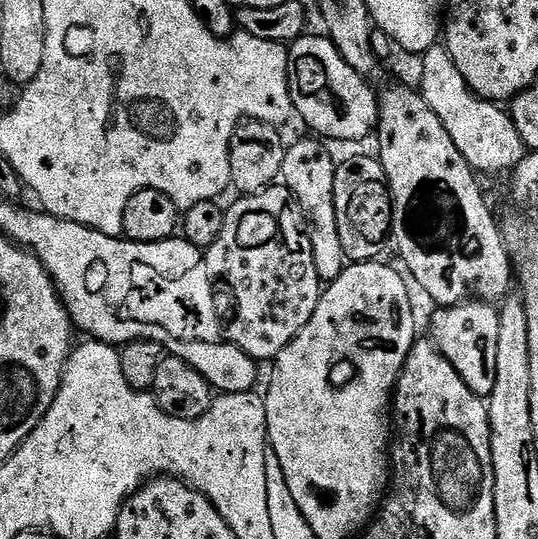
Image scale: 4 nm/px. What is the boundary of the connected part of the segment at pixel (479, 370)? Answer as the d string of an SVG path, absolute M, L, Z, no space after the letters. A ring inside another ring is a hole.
M470 298L459 304L441 306L436 309L438 312L433 316L433 333L431 339L437 345L437 349L443 354L451 366L467 382L469 389L482 398L488 398L493 395L495 390L495 354L499 346L499 312L492 303Z

